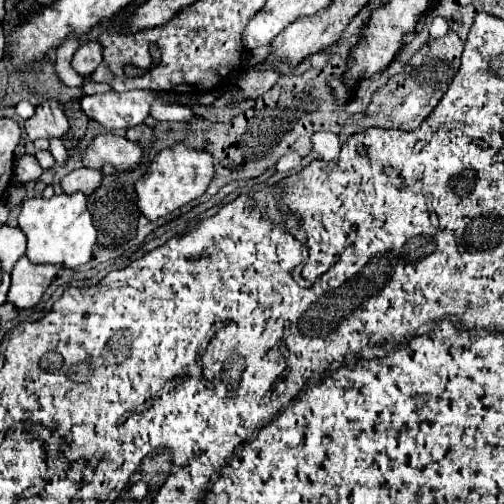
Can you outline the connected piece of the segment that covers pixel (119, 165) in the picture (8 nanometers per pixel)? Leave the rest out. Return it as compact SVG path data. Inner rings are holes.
M113 134L97 136L87 150L83 150L83 164L87 168L101 168L103 164L113 164L117 174L123 174L141 160L141 146L127 138L119 138Z

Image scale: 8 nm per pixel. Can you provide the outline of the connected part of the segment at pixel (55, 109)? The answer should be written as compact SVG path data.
M57 100L39 104L35 116L25 120L25 134L31 142L35 142L37 138L63 138L67 130L69 122Z

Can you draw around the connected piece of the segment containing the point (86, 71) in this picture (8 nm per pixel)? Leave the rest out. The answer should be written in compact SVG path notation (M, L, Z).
M85 42L83 46L77 48L73 60L71 60L71 68L79 74L79 76L89 76L103 60L103 52L99 42Z

